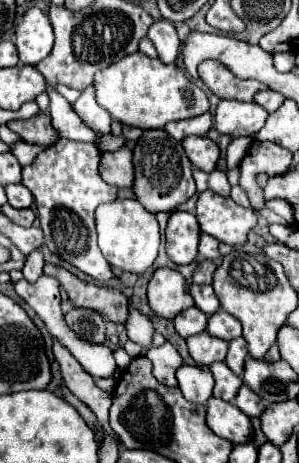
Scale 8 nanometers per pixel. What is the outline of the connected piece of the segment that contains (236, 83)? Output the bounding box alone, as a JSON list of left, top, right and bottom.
[199,61,263,101]

